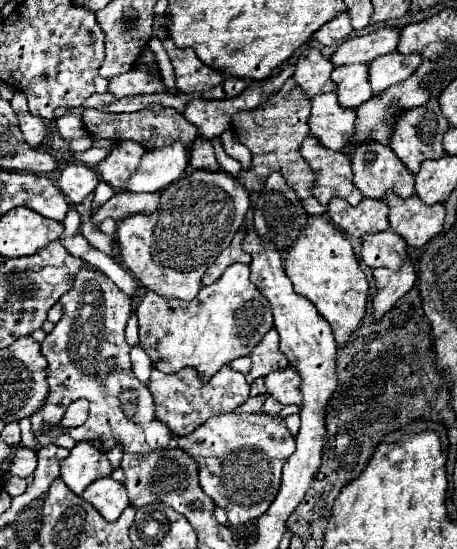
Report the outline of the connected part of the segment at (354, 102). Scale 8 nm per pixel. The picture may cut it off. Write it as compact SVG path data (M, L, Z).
M346 64L334 68L330 78L338 86L336 94L342 108L358 108L372 96L366 64Z

